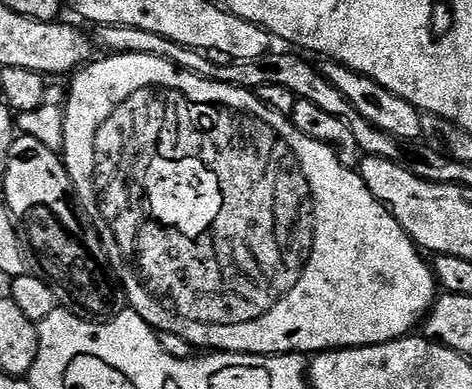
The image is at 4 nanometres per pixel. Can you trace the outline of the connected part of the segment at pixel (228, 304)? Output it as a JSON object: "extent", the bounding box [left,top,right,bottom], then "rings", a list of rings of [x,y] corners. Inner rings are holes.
{"extent":[61,53,437,354],"rings":[[[112,53],[103,57],[107,58],[100,62],[92,61],[70,79],[65,148],[61,157],[67,165],[71,183],[75,185],[76,195],[91,194],[95,186],[103,193],[103,214],[112,226],[111,234],[120,252],[139,269],[143,277],[142,282],[139,276],[129,276],[129,284],[123,284],[128,307],[141,316],[141,320],[145,320],[152,330],[179,336],[199,352],[297,354],[307,350],[341,350],[348,346],[380,346],[394,338],[408,337],[414,331],[411,329],[426,319],[437,297],[437,279],[432,263],[422,258],[424,255],[401,228],[401,224],[397,224],[395,217],[376,200],[373,192],[369,192],[358,170],[345,168],[345,164],[337,160],[333,148],[321,144],[321,140],[309,140],[305,132],[297,132],[288,115],[269,108],[256,91],[246,90],[244,86],[202,78],[170,62],[168,58],[152,54]],[[98,134],[99,139],[95,142]],[[95,158],[99,161],[99,175],[96,178]]]}

